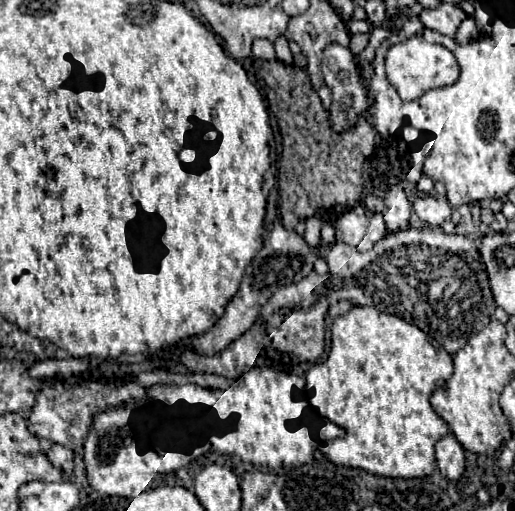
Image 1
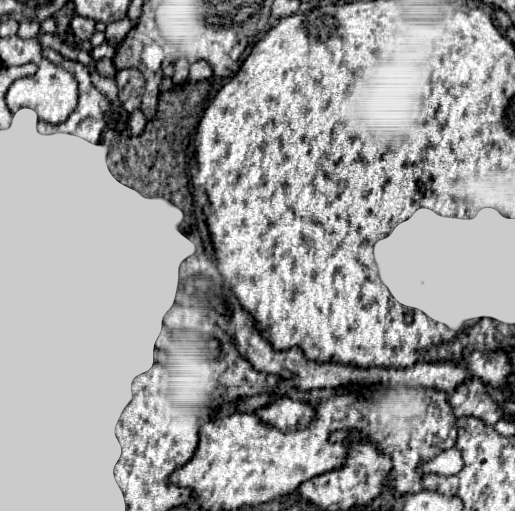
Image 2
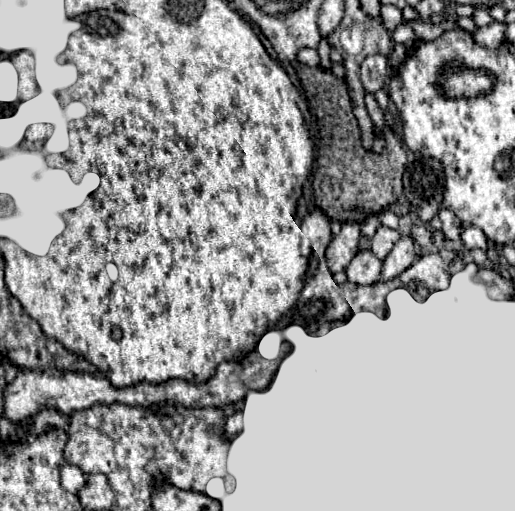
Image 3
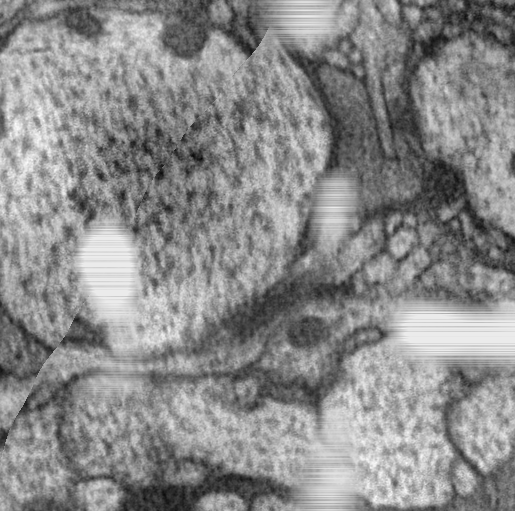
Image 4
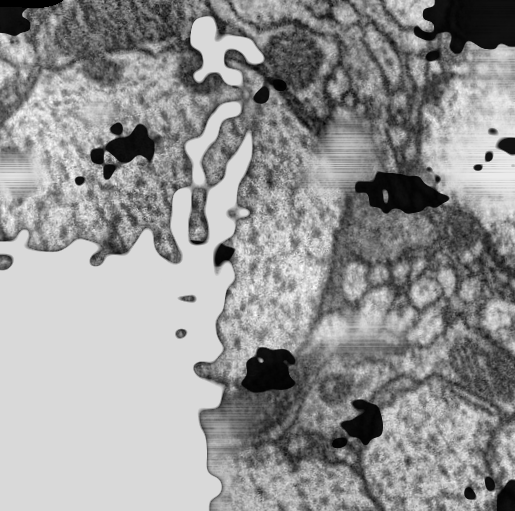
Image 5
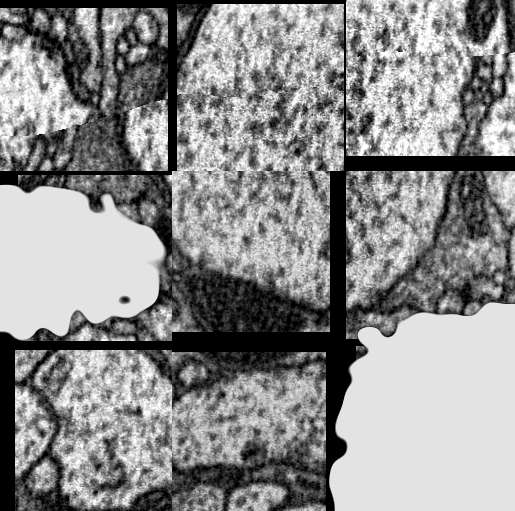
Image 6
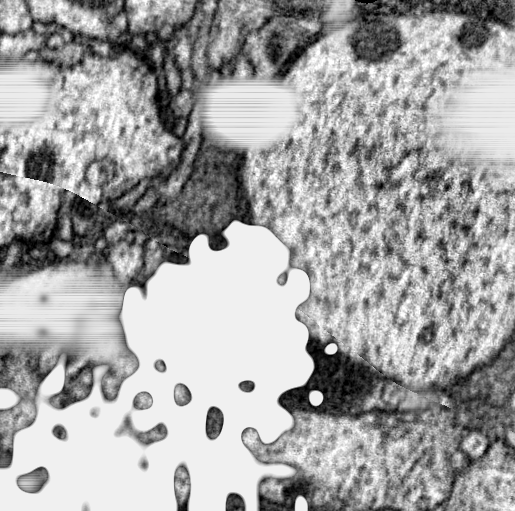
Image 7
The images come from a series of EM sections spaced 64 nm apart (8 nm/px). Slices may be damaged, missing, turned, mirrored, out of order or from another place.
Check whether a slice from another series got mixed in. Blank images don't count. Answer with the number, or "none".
none

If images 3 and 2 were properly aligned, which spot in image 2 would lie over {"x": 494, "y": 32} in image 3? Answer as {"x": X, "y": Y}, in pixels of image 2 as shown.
{"x": 10, "y": 48}

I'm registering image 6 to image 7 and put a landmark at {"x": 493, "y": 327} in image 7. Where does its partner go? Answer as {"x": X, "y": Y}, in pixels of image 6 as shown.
{"x": 407, "y": 236}

